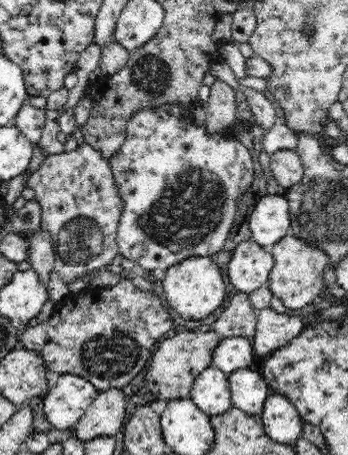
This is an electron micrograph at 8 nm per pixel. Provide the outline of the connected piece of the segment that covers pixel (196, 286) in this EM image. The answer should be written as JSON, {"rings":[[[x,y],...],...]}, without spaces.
{"rings":[[[192,256],[165,271],[163,282],[168,305],[184,319],[201,319],[212,315],[226,299],[226,283],[211,256]]]}

